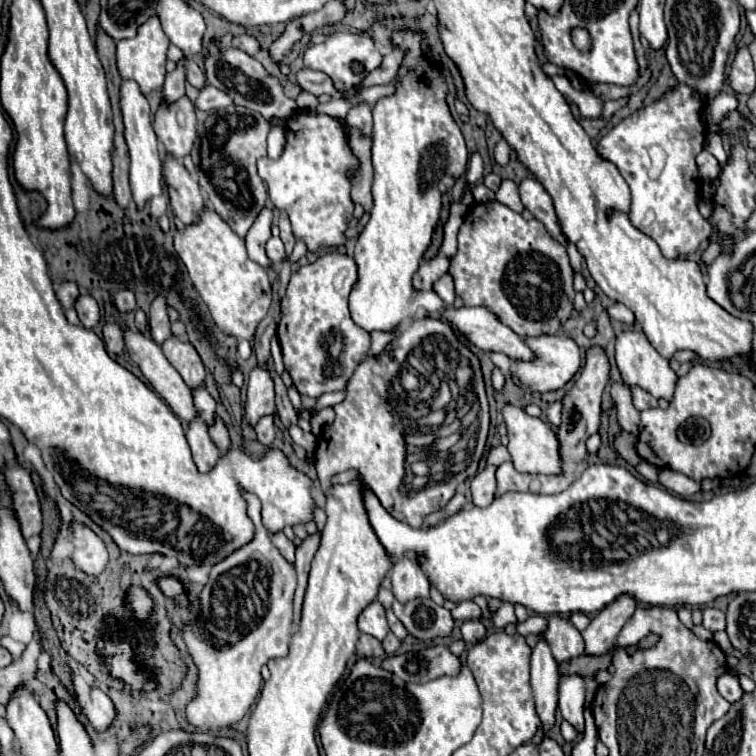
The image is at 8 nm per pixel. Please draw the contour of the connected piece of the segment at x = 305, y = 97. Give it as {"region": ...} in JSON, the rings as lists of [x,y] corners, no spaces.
{"region":[[[301,91],[300,95],[296,100],[296,104],[299,109],[312,110],[317,108],[319,102],[318,98],[309,92]]]}

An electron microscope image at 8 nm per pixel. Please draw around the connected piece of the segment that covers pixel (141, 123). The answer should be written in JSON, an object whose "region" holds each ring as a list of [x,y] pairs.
{"region":[[[132,80],[122,82],[120,104],[122,104],[124,126],[126,126],[124,136],[126,136],[126,142],[130,148],[130,190],[132,190],[132,198],[138,206],[138,210],[142,210],[148,200],[152,200],[154,196],[160,196],[164,190],[164,174],[162,174],[162,160],[160,160],[160,152],[158,152],[158,140],[156,140],[156,134],[154,134],[152,122],[150,122],[148,100],[140,92],[140,88],[136,88],[136,84],[132,84]]]}

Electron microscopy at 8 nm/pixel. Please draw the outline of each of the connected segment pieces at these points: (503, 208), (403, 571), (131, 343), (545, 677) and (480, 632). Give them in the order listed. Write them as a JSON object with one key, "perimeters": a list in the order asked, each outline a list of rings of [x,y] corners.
{"perimeters":[[[[500,202],[474,204],[458,232],[458,254],[450,262],[450,272],[456,284],[456,294],[462,296],[464,306],[484,306],[502,324],[512,328],[518,336],[558,334],[562,324],[570,318],[574,306],[572,266],[566,248],[550,236],[540,220],[526,220],[518,212]]],[[[398,560],[392,568],[392,592],[398,602],[406,604],[414,598],[428,598],[430,584],[424,580],[424,572],[420,572],[420,564],[412,564],[412,560]]],[[[124,328],[124,334],[130,358],[138,364],[152,388],[166,400],[178,418],[186,422],[192,420],[196,412],[192,412],[192,396],[188,396],[188,386],[178,370],[166,360],[162,348],[138,332]]],[[[536,644],[532,650],[532,690],[536,700],[536,712],[542,722],[544,736],[554,726],[556,708],[558,708],[558,680],[556,672],[558,664],[552,660],[552,652],[548,652],[548,644]]],[[[468,620],[468,622],[464,622],[464,624],[460,626],[460,632],[462,632],[464,642],[466,642],[468,646],[472,646],[472,644],[476,644],[478,640],[484,638],[486,628],[482,626],[480,620]]]]}

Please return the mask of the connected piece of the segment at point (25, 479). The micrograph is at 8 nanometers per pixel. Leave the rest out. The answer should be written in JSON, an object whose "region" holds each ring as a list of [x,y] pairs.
{"region":[[[8,464],[4,468],[4,476],[8,480],[8,488],[12,488],[14,494],[14,508],[16,514],[20,516],[24,538],[30,538],[32,534],[40,534],[42,512],[30,474],[20,464]]]}

